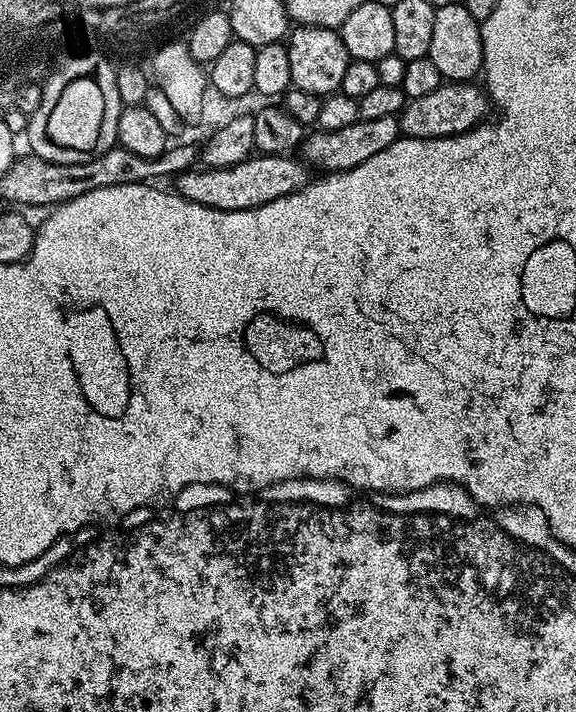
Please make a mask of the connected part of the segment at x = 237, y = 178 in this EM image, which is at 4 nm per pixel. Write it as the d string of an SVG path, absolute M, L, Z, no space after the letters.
M256 154L236 165L224 168L191 168L181 172L175 177L174 190L177 195L188 201L198 202L207 208L233 212L257 208L303 188L310 180L308 171L309 167L301 159L288 154L282 156Z

